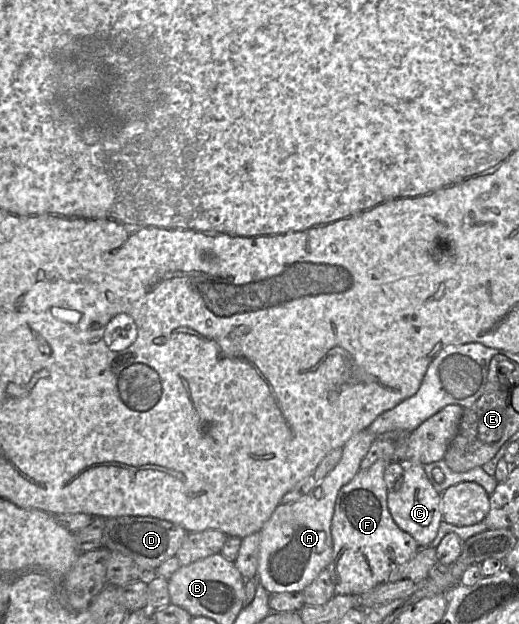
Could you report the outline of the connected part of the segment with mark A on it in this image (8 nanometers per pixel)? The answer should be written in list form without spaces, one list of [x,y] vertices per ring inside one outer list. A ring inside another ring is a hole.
[[[362,430],[353,435],[344,445],[342,457],[334,469],[306,496],[289,504],[279,504],[270,519],[259,531],[257,581],[269,594],[302,592],[317,578],[322,570],[327,569],[332,560],[333,541],[331,525],[336,498],[340,489],[349,483],[360,470],[361,461],[376,437],[377,435],[368,430]]]

